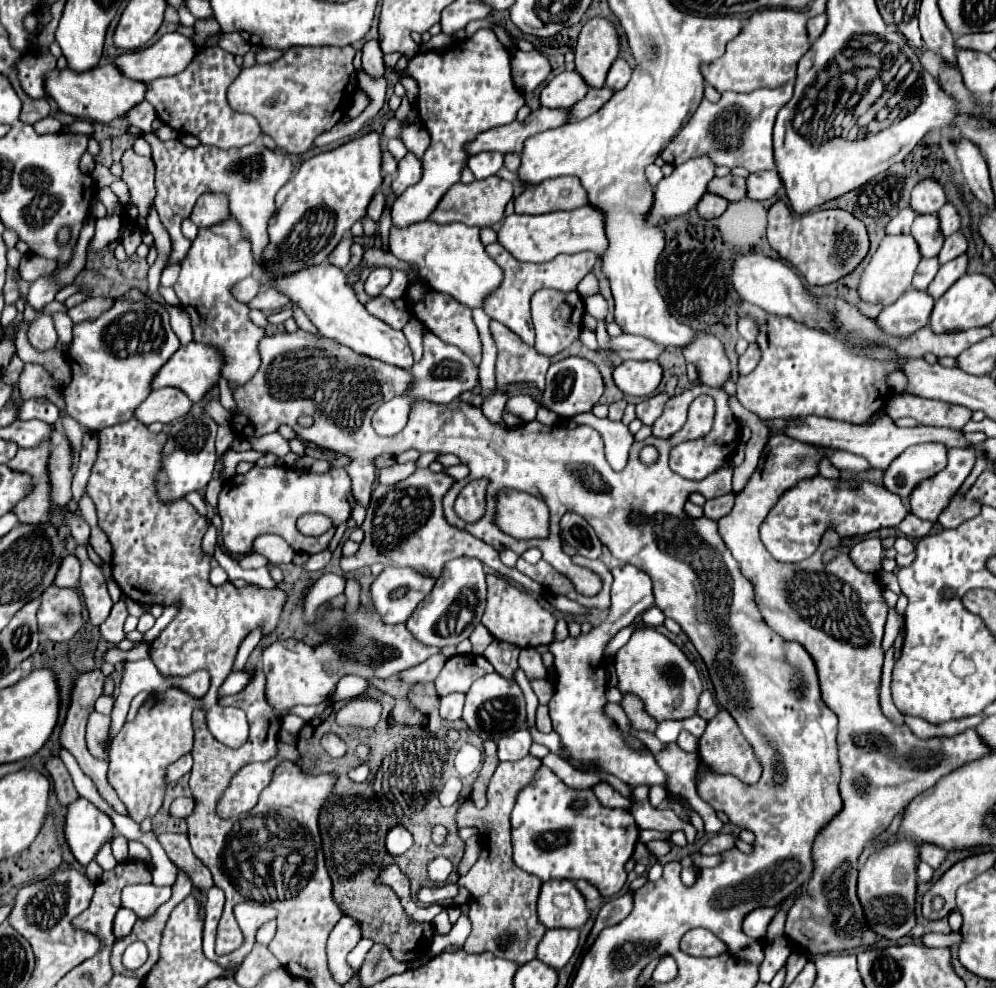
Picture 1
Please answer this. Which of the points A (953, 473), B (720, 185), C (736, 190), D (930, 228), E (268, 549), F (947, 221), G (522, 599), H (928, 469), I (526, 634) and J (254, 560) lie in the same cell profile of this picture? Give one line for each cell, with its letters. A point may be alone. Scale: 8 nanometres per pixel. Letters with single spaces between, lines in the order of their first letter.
A
B C
D
E
F
G I
H
J

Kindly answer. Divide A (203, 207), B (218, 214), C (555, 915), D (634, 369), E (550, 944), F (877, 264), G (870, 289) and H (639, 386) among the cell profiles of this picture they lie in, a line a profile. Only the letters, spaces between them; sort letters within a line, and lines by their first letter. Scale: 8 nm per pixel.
A B
C
D H
E
F G

